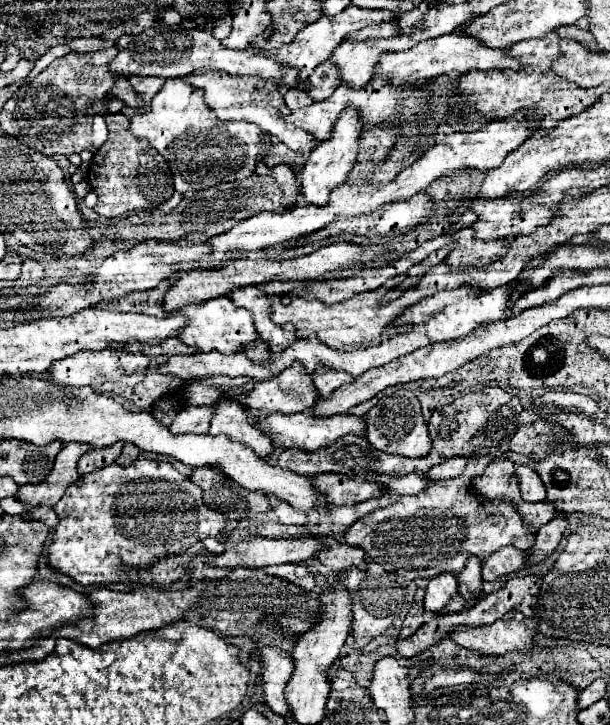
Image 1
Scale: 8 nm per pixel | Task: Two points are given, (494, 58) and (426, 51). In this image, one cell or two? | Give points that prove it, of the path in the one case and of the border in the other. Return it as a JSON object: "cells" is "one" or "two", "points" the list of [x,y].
{"cells":"one","points":[[460,50]]}

